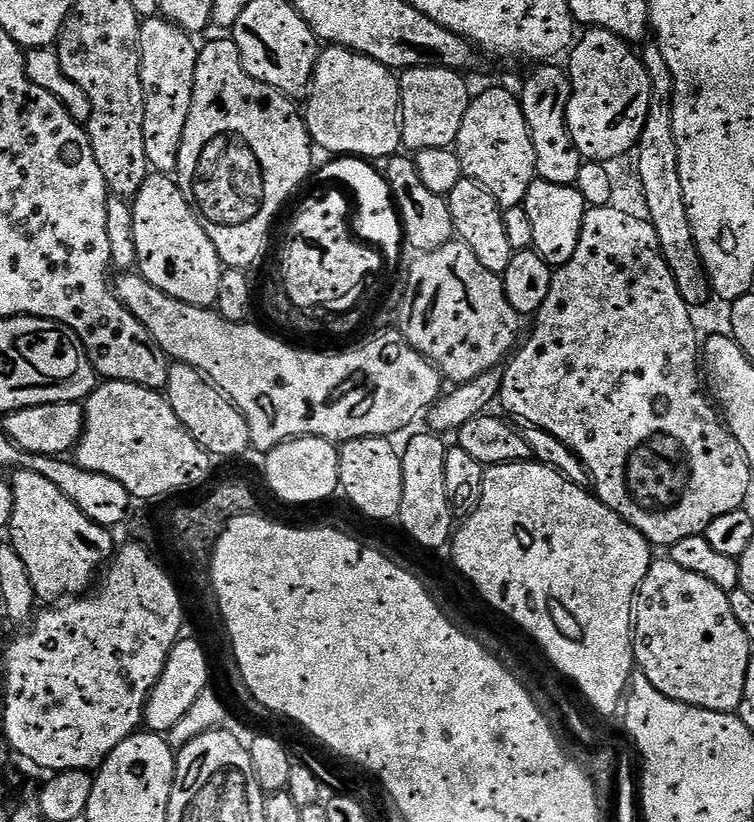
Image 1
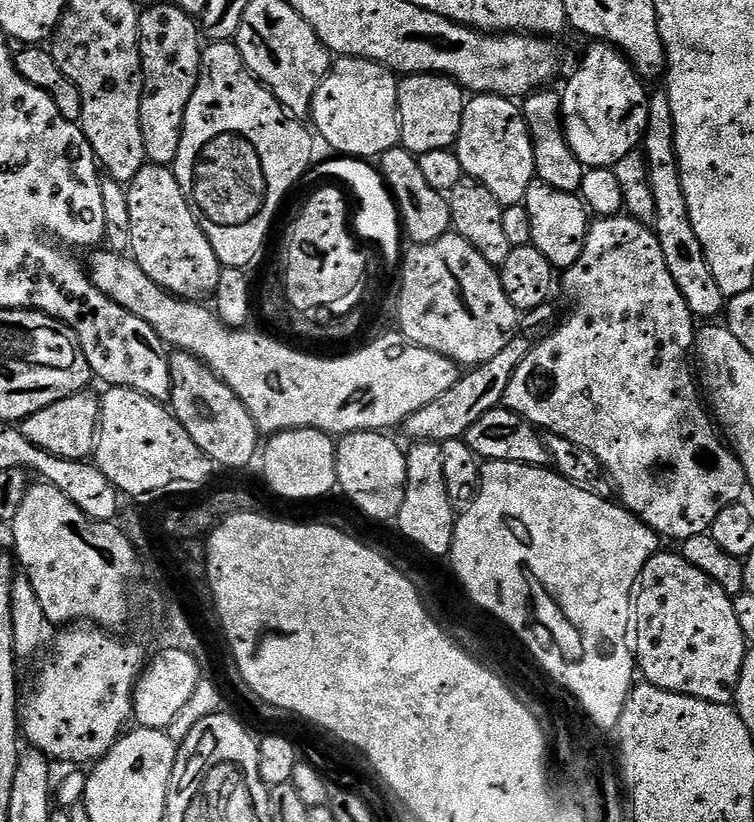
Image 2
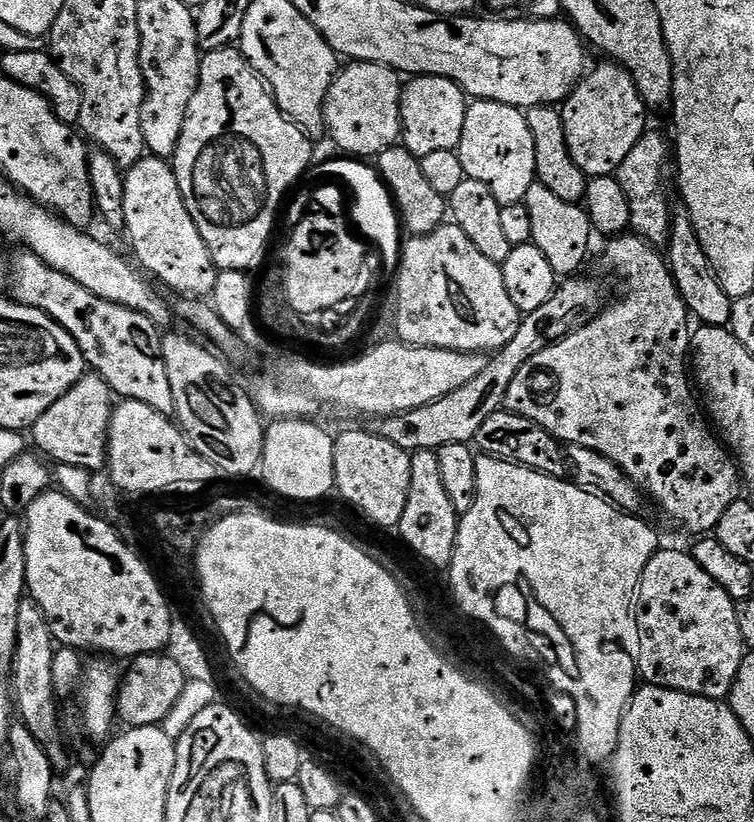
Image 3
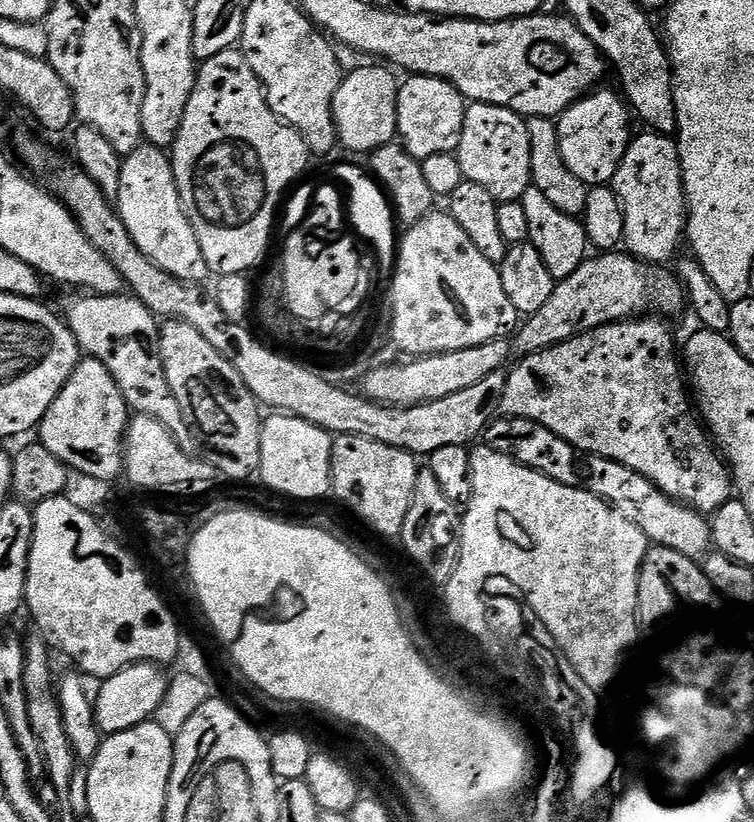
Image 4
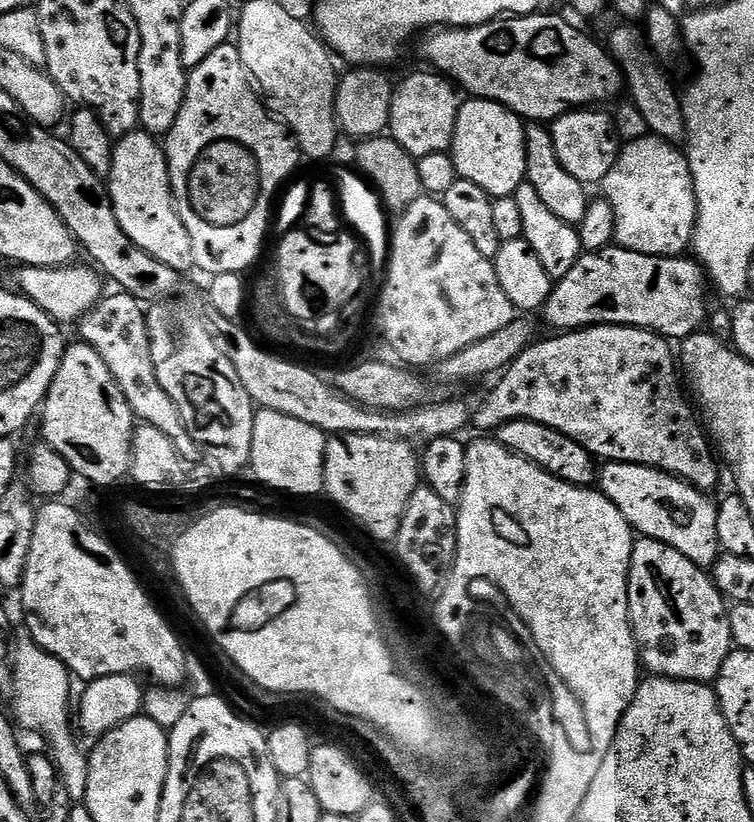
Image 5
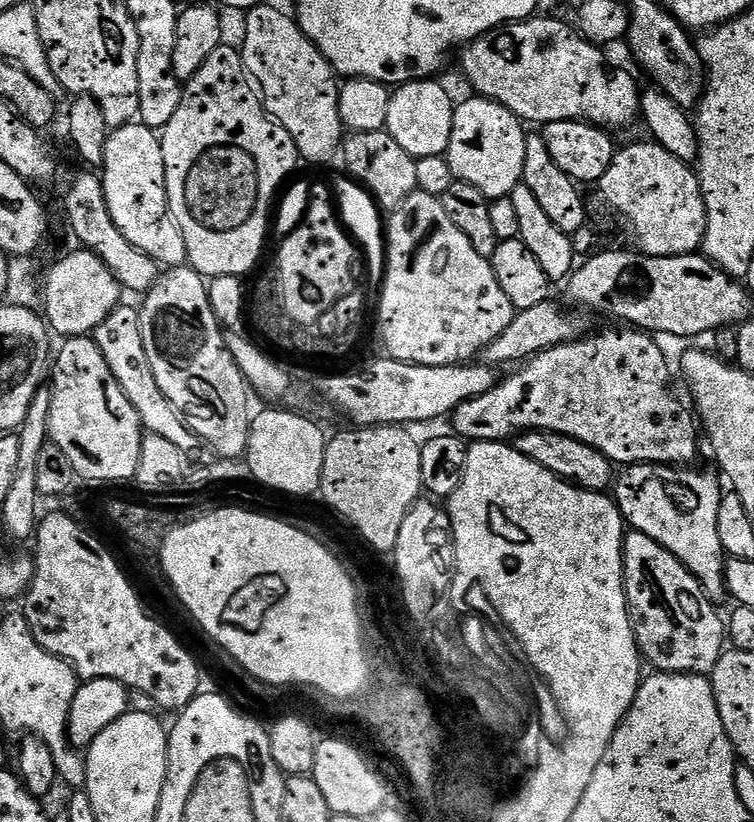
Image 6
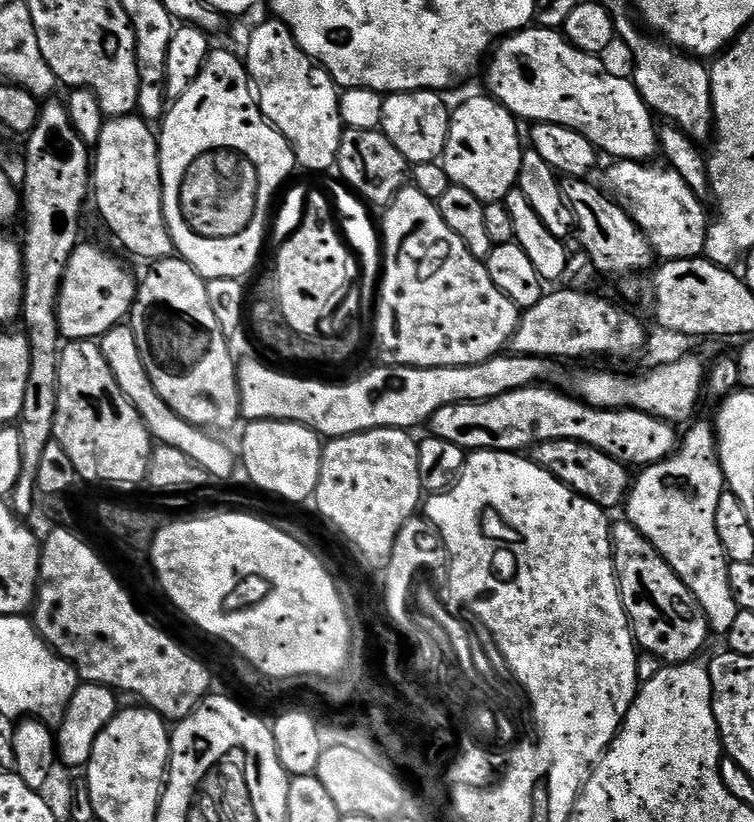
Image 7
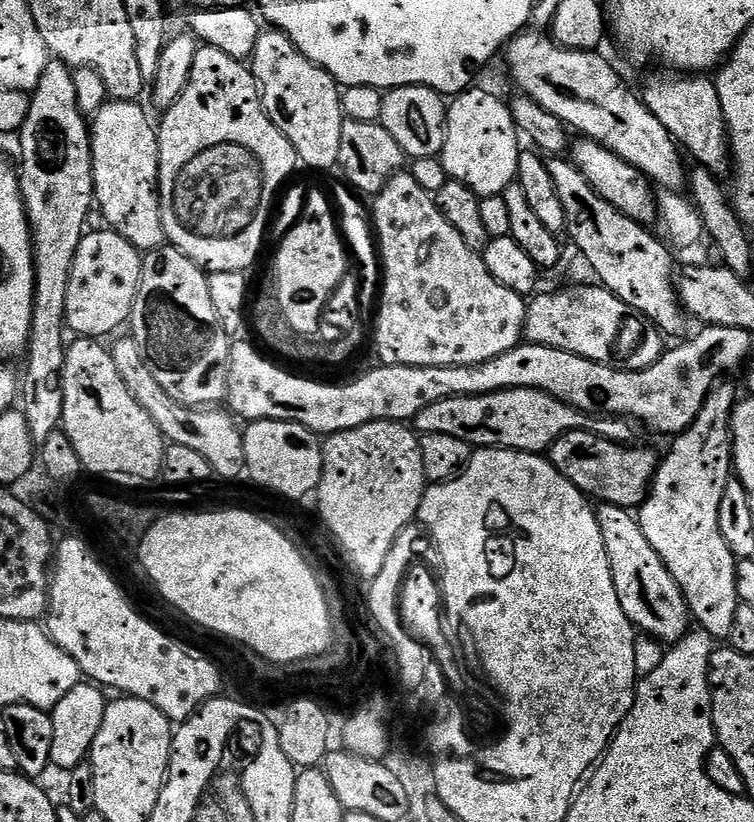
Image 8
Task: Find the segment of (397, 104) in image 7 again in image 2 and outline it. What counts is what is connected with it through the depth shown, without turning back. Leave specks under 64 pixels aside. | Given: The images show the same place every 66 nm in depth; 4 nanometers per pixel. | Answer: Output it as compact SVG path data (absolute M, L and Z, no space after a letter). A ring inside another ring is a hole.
M408 74L399 81L400 144L417 157L430 150L451 149L455 145L466 103L465 89L447 76Z

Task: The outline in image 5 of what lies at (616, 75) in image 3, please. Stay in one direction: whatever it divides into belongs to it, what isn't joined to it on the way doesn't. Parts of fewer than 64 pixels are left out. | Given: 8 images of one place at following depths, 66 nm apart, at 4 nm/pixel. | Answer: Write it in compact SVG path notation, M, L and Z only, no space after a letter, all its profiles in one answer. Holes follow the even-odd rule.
M592 106L579 110L569 110L562 116L551 121L550 131L554 150L558 154L558 162L566 170L566 174L574 174L578 182L586 186L600 186L621 151L621 145L616 145L616 128L606 113Z

